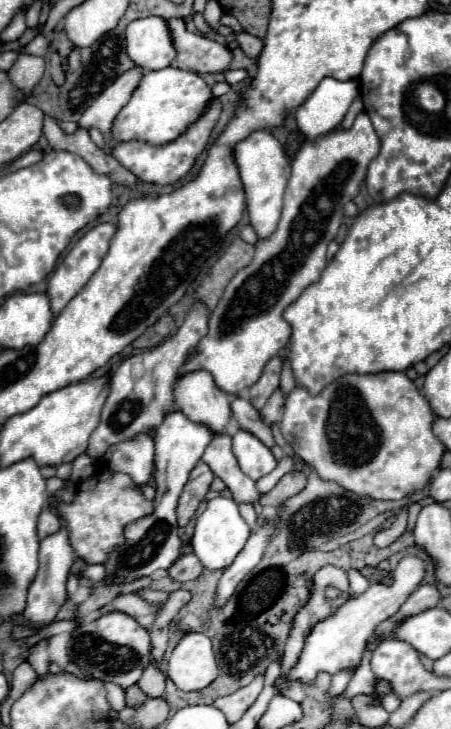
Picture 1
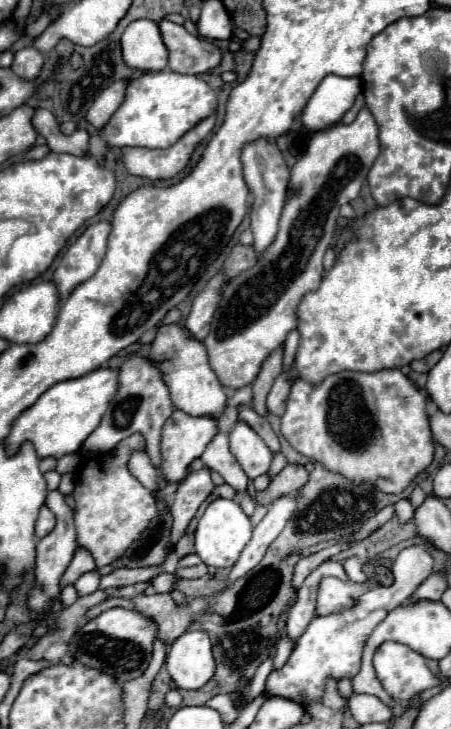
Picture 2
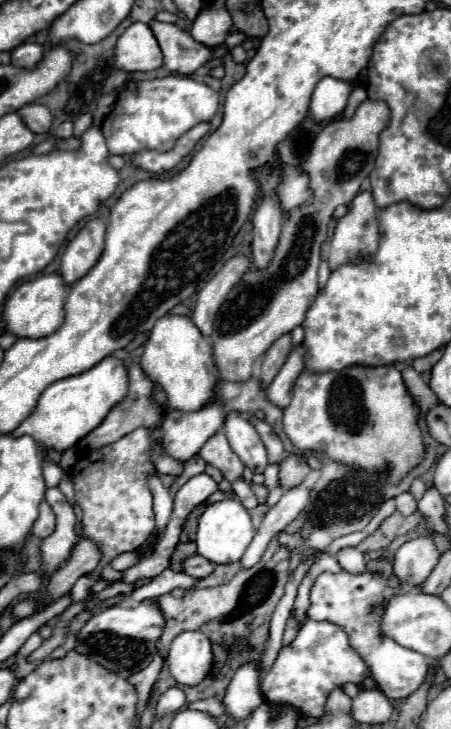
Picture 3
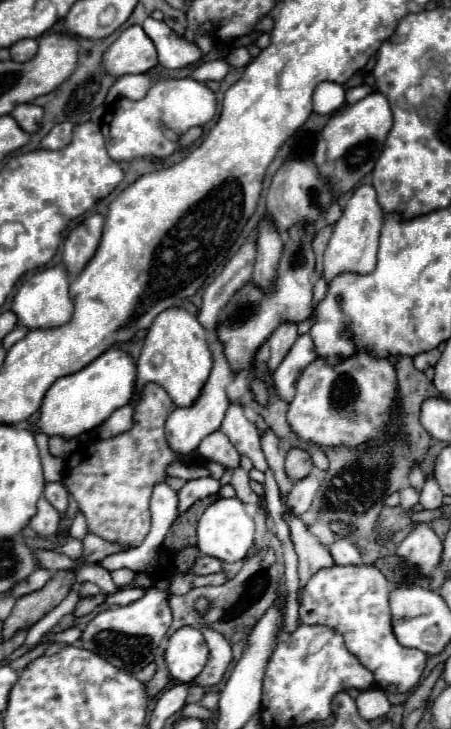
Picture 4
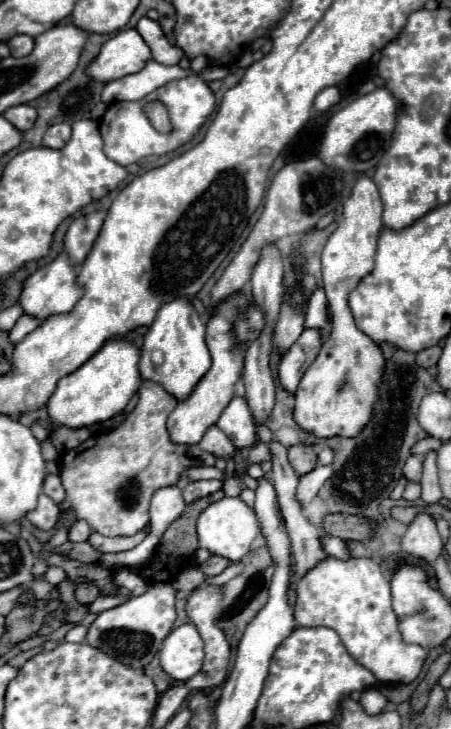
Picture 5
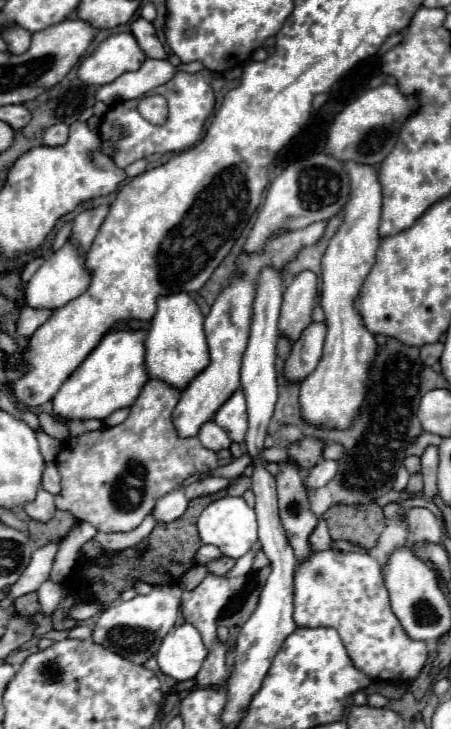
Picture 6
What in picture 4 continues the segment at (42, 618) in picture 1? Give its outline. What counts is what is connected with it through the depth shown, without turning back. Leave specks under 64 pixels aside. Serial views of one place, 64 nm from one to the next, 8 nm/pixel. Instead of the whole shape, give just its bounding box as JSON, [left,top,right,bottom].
[44,482,68,514]

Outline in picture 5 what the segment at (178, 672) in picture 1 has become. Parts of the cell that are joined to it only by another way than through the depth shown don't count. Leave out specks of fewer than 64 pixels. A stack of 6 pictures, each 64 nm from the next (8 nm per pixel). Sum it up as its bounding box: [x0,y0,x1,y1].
[160,624,204,680]

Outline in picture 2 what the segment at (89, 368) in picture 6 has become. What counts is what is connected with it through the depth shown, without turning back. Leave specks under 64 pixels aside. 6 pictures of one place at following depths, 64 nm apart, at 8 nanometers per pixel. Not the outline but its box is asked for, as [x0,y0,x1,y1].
[4,368,118,458]

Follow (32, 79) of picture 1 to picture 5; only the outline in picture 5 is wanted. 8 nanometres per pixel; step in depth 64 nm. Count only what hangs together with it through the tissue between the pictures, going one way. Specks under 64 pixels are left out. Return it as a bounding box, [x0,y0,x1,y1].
[6,34,34,56]

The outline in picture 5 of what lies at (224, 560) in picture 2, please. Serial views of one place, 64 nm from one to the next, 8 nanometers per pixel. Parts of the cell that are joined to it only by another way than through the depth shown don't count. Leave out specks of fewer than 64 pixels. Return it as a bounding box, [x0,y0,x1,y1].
[198,498,258,562]

